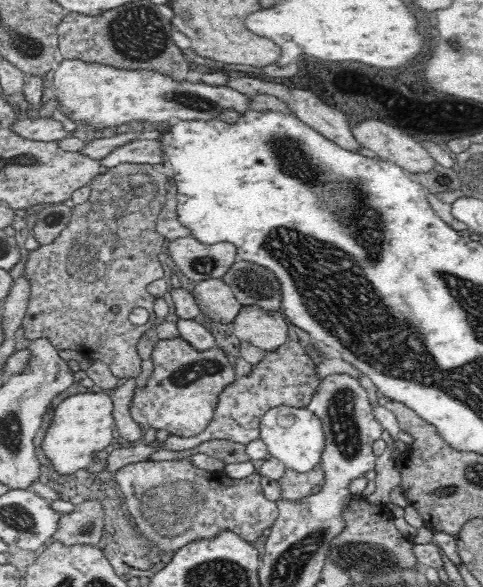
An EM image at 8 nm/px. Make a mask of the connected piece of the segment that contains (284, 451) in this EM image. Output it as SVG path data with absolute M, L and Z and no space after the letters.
M280 405L271 408L262 417L259 428L260 439L267 445L269 454L285 464L286 468L303 473L314 470L320 464L327 447L327 438L324 435L323 421L308 407Z

